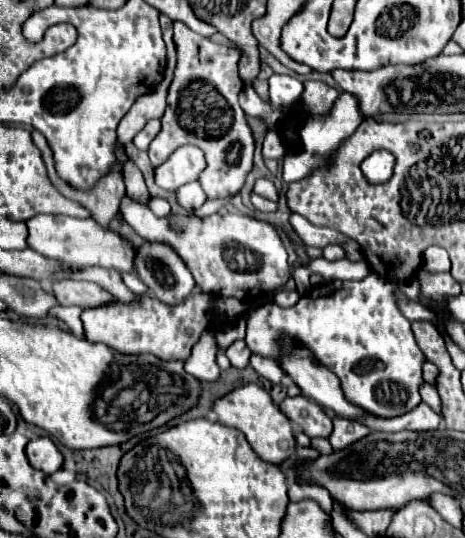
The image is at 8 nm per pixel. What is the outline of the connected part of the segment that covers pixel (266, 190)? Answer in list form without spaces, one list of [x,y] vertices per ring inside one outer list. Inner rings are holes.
[[[258,179],[258,181],[254,183],[254,193],[262,195],[262,197],[266,197],[266,199],[270,199],[270,201],[278,201],[278,191],[276,191],[274,183],[270,183],[268,179]]]

